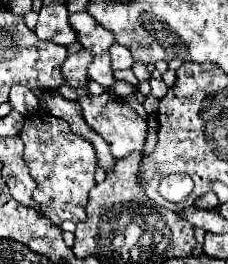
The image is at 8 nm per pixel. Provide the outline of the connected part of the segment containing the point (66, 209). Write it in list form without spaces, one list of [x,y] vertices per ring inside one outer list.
[[[37,109],[25,119],[25,125],[19,133],[25,143],[25,165],[37,183],[33,191],[33,201],[39,203],[39,213],[51,219],[57,227],[63,221],[85,221],[85,207],[89,201],[89,191],[95,187],[95,169],[97,157],[89,141],[75,135],[69,125],[53,117],[45,109]]]

